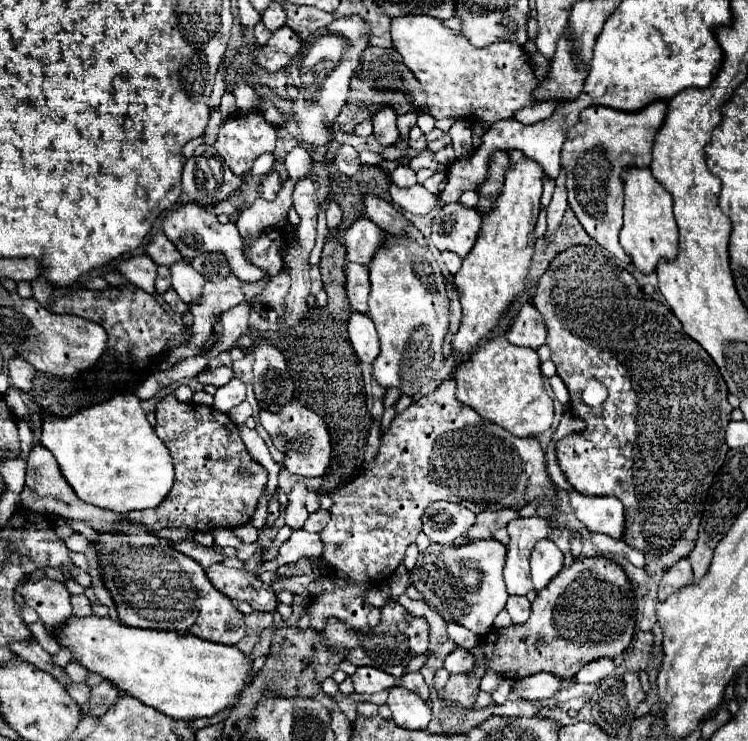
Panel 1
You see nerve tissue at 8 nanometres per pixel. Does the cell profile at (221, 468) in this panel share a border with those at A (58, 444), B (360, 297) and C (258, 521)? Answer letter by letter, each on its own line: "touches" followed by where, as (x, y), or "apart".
A: touches (174, 473)
B: apart
C: touches (256, 505)

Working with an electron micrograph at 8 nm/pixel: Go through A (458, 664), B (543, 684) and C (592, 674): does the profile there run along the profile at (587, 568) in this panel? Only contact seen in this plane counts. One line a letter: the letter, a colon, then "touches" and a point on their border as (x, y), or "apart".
A: touches (471, 669)
B: touches (541, 672)
C: touches (591, 661)

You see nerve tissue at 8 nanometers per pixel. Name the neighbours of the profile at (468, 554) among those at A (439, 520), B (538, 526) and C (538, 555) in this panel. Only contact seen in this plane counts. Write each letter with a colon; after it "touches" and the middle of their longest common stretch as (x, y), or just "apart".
A: touches (442, 543)
B: touches (502, 572)
C: apart

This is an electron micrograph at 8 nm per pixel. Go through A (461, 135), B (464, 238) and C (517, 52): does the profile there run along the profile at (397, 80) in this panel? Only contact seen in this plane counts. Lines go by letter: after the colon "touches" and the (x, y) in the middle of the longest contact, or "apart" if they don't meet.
A: apart
B: apart
C: touches (414, 75)

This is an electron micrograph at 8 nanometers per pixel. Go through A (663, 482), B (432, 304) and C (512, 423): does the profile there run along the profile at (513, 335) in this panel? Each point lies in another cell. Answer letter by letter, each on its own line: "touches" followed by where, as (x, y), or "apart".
A: touches (542, 319)
B: apart
C: touches (517, 345)

